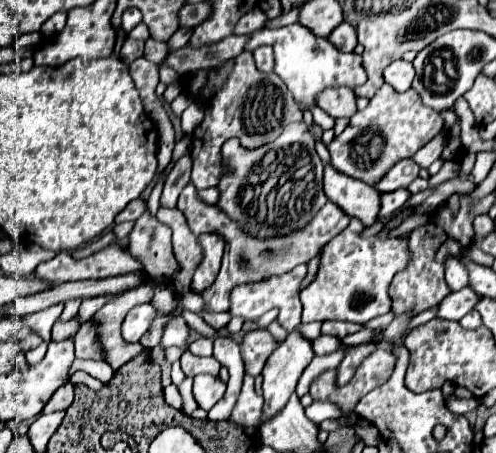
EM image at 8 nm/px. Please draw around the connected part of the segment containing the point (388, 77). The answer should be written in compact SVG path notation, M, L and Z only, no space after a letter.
M402 59L390 63L388 69L384 71L384 83L388 83L398 93L408 91L412 85L412 79L414 79L414 67L412 63L402 61Z

